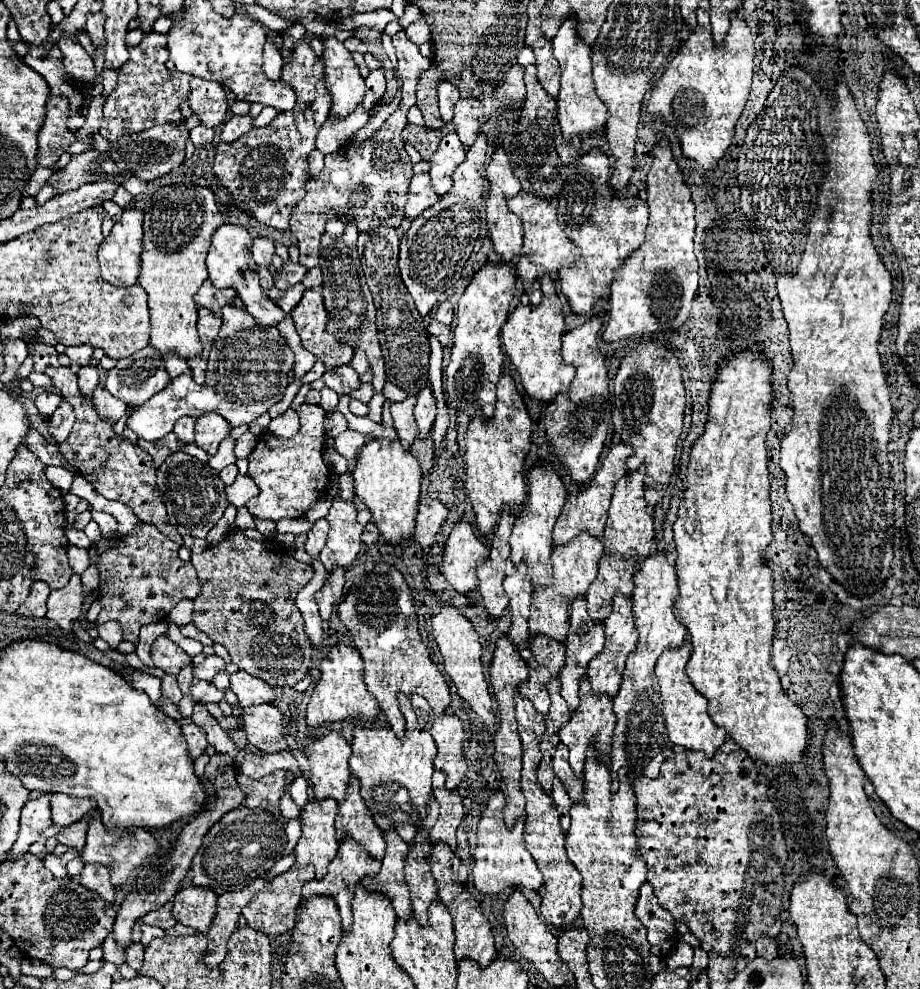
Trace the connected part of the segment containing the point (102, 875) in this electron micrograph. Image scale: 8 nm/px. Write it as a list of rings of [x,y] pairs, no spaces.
[[[96,863],[96,865],[84,865],[78,881],[86,889],[98,893],[108,903],[114,903],[116,901],[116,889],[110,883],[110,871],[104,865],[100,865],[100,863]]]

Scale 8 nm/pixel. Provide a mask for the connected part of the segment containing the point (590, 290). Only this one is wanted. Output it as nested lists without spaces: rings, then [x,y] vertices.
[[[592,149],[578,161],[562,167],[558,181],[558,195],[554,207],[558,221],[566,231],[568,239],[578,245],[580,257],[574,269],[560,273],[560,289],[568,299],[576,315],[586,315],[604,291],[610,287],[618,267],[632,255],[642,243],[648,225],[648,205],[640,197],[612,193],[610,187],[610,159],[600,151]]]

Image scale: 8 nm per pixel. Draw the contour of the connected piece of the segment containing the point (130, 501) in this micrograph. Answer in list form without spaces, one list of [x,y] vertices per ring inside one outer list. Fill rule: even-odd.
[[[28,331],[22,339],[28,343],[30,355],[34,355],[34,371],[42,371],[42,373],[50,375],[54,385],[60,389],[64,401],[68,401],[76,411],[76,423],[74,423],[68,439],[58,445],[60,453],[82,473],[82,477],[88,483],[94,485],[94,489],[102,497],[126,503],[140,521],[154,525],[168,539],[182,545],[182,535],[168,521],[160,491],[156,487],[156,469],[152,467],[150,455],[146,451],[142,451],[136,443],[130,443],[126,437],[118,437],[112,431],[112,423],[106,419],[100,419],[96,415],[94,403],[80,395],[80,389],[76,383],[76,373],[72,373],[70,367],[62,367],[58,363],[58,351],[52,345],[40,343],[36,337],[36,331]],[[98,447],[106,447],[106,451],[98,453]]]

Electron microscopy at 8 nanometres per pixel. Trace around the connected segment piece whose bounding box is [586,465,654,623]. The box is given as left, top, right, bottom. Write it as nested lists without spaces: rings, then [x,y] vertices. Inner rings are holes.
[[[640,465],[632,475],[622,477],[616,483],[612,503],[608,509],[608,523],[602,535],[604,555],[598,563],[598,577],[592,581],[586,593],[586,607],[590,617],[596,623],[602,623],[612,611],[612,599],[616,593],[624,593],[632,597],[634,591],[634,573],[638,571],[642,559],[652,555],[654,549],[654,521],[648,511],[648,503],[644,501],[644,465]]]

